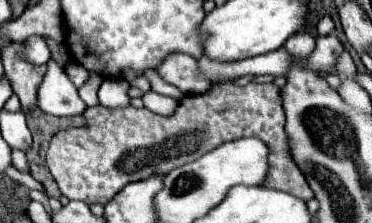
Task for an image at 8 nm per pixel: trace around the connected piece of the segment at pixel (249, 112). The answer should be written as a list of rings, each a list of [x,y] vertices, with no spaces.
[[[223,81],[223,85],[211,85],[203,95],[185,95],[179,99],[175,113],[169,117],[157,115],[145,107],[135,109],[133,105],[117,109],[95,105],[87,107],[83,117],[87,121],[83,127],[57,131],[47,149],[49,171],[67,199],[79,199],[87,205],[105,205],[127,183],[147,179],[155,173],[167,175],[171,169],[191,163],[215,147],[241,137],[261,137],[271,149],[271,167],[263,183],[265,187],[283,189],[303,201],[313,197],[307,179],[291,157],[281,87],[275,83],[247,83],[239,87],[235,81]]]

